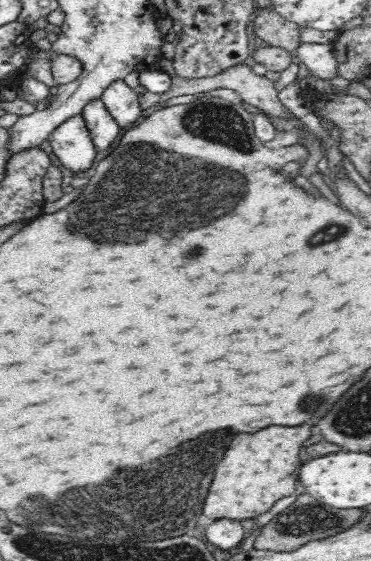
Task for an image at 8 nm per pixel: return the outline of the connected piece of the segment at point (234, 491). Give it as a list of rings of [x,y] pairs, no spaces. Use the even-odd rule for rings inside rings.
[[[305,423],[301,427],[265,427],[257,433],[241,433],[235,435],[229,449],[225,451],[225,457],[217,465],[215,479],[211,483],[209,495],[205,499],[205,507],[202,514],[209,519],[227,518],[232,520],[255,519],[259,514],[268,511],[280,498],[291,495],[293,483],[297,481],[295,471],[299,467],[299,453],[301,445],[311,437],[311,427]]]

